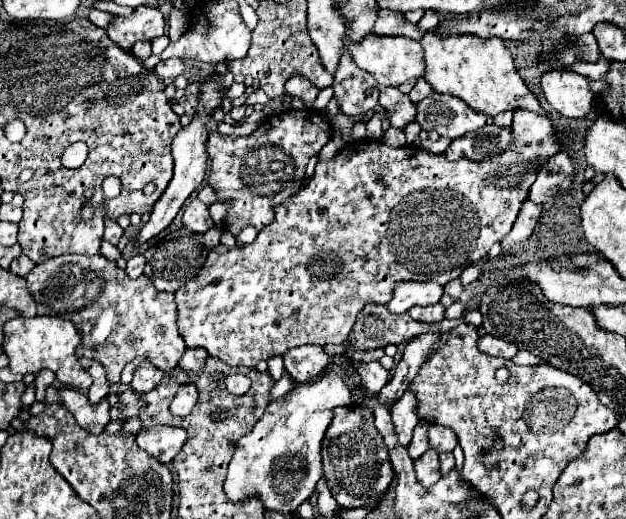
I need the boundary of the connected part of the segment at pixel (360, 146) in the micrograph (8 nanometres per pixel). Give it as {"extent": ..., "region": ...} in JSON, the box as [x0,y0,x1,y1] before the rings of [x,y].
{"extent":[175,109,561,367],"region":[[[515,109],[513,113],[513,141],[507,151],[503,151],[497,159],[475,163],[469,159],[449,161],[445,155],[433,155],[427,151],[421,151],[417,147],[405,145],[405,147],[387,147],[381,141],[351,141],[347,143],[335,157],[319,161],[315,167],[313,177],[307,185],[303,185],[295,195],[291,195],[285,203],[275,209],[275,219],[267,227],[263,227],[257,235],[257,239],[251,245],[233,247],[227,249],[223,245],[217,245],[209,251],[207,261],[203,269],[187,281],[183,287],[175,291],[175,303],[177,303],[177,327],[181,337],[185,339],[187,347],[203,347],[209,351],[209,355],[219,357],[223,363],[233,367],[255,367],[259,361],[267,361],[275,355],[283,355],[287,349],[297,345],[325,345],[325,343],[345,343],[347,333],[351,331],[351,325],[355,323],[355,317],[359,309],[367,303],[381,303],[385,305],[391,299],[391,289],[395,281],[437,281],[439,285],[445,285],[451,279],[457,279],[461,269],[467,265],[483,259],[493,243],[501,241],[513,227],[517,213],[527,199],[527,189],[531,187],[531,181],[535,181],[535,173],[539,171],[539,165],[547,161],[547,157],[559,153],[561,145],[557,143],[557,131],[551,127],[551,119],[545,115],[537,115],[529,109]]]}

